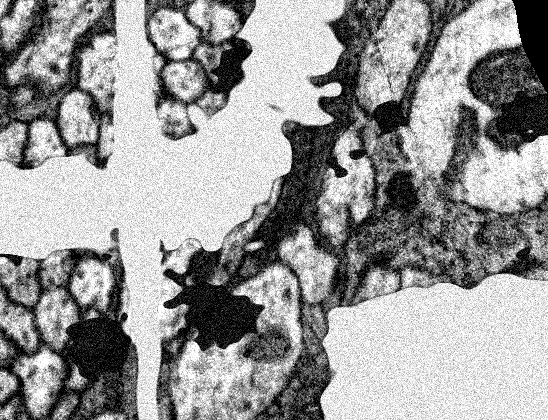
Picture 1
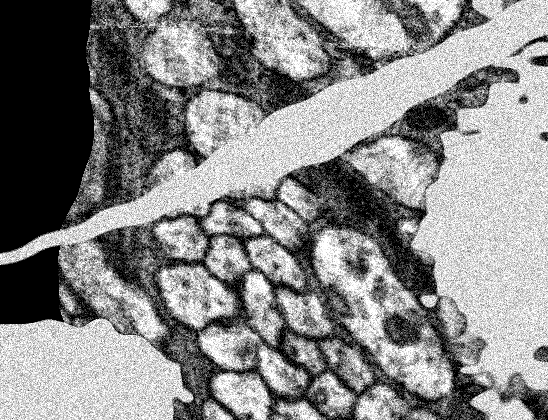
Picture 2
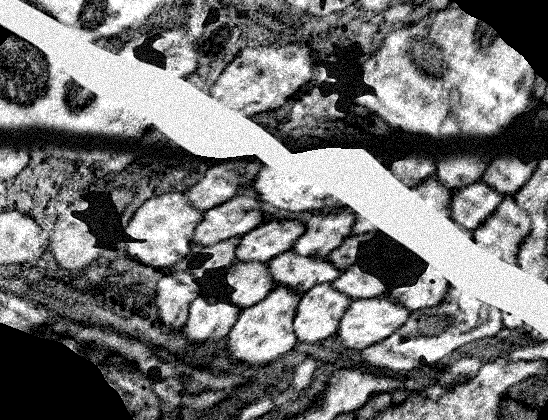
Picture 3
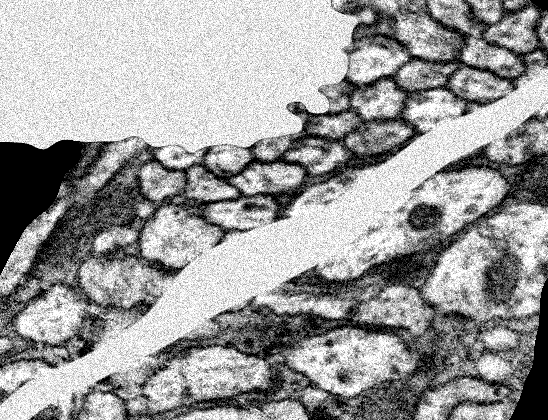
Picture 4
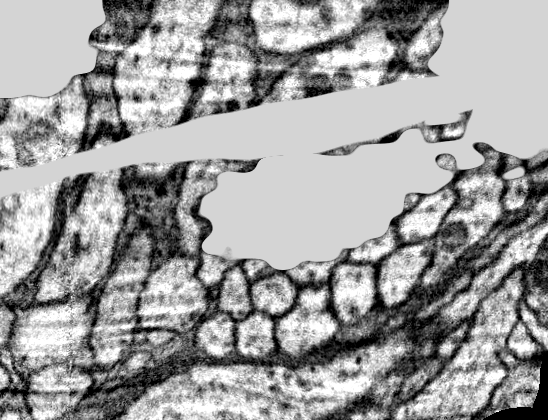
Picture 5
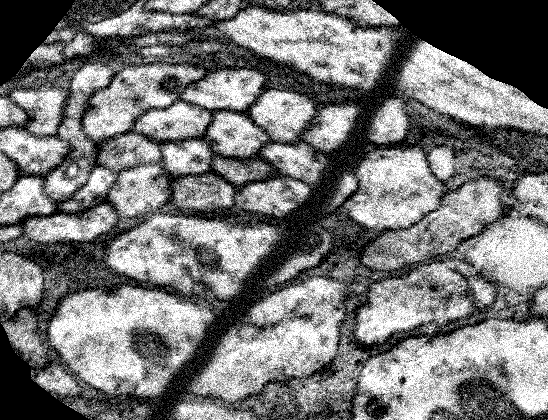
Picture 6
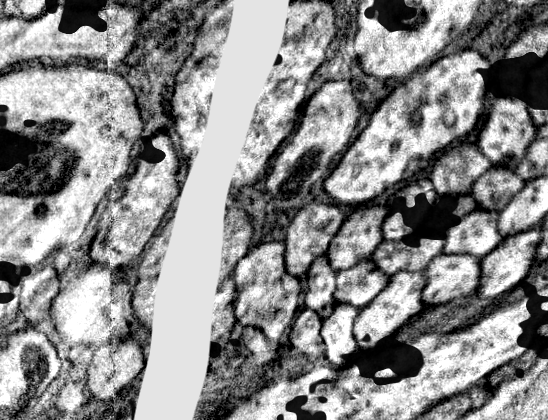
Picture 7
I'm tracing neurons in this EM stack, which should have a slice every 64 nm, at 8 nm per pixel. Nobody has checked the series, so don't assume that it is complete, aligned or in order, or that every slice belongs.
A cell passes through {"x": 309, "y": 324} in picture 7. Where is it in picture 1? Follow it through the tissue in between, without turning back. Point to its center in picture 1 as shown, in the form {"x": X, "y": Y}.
{"x": 219, "y": 22}

